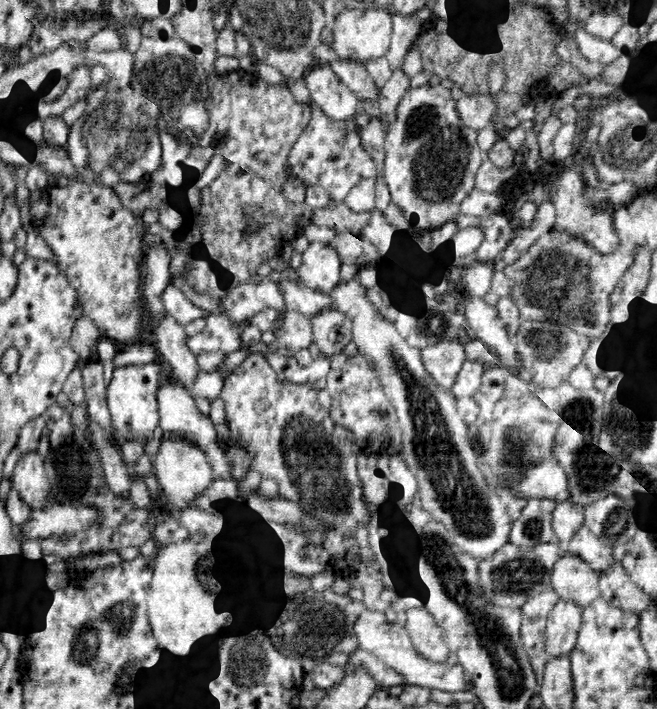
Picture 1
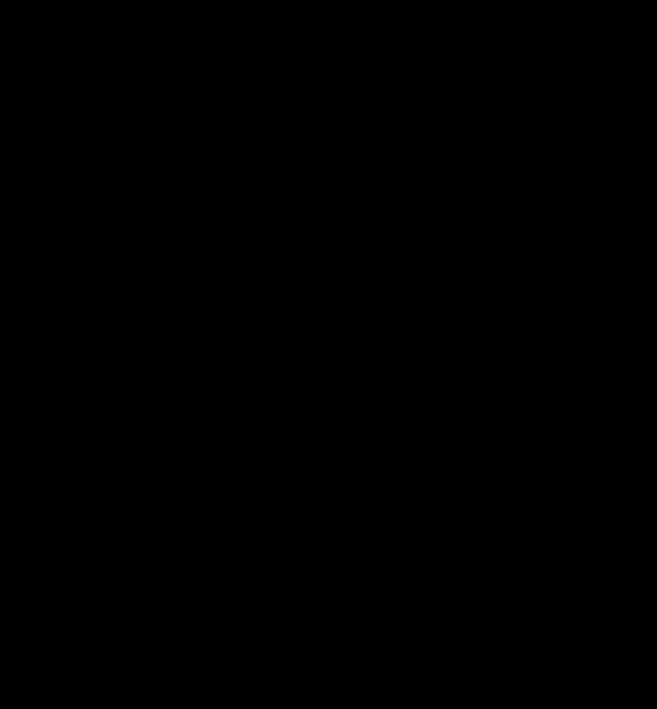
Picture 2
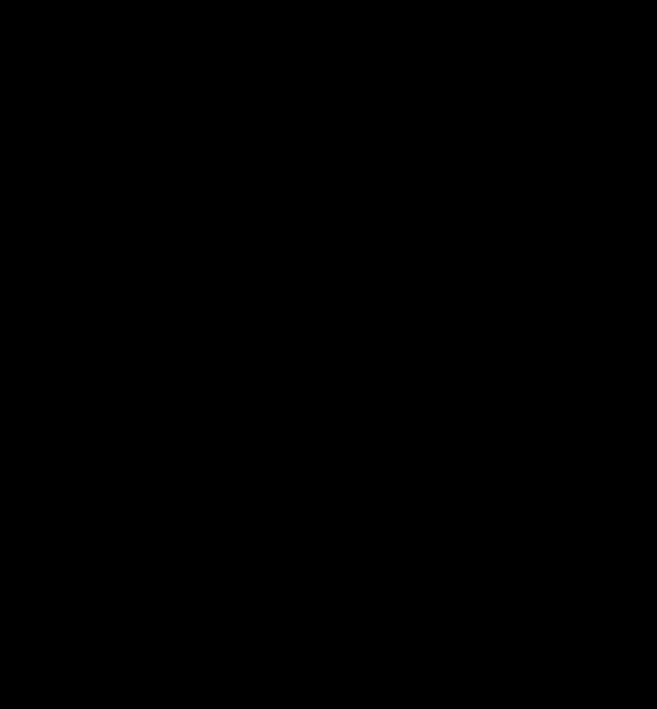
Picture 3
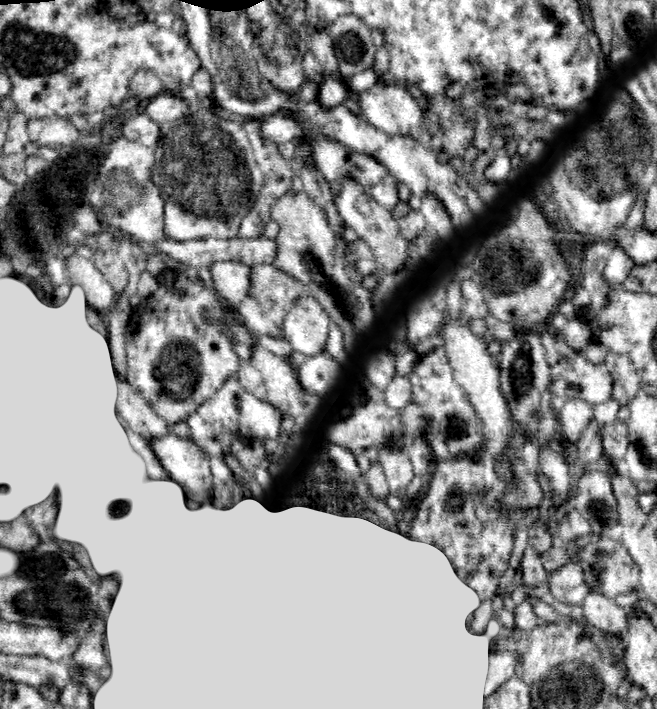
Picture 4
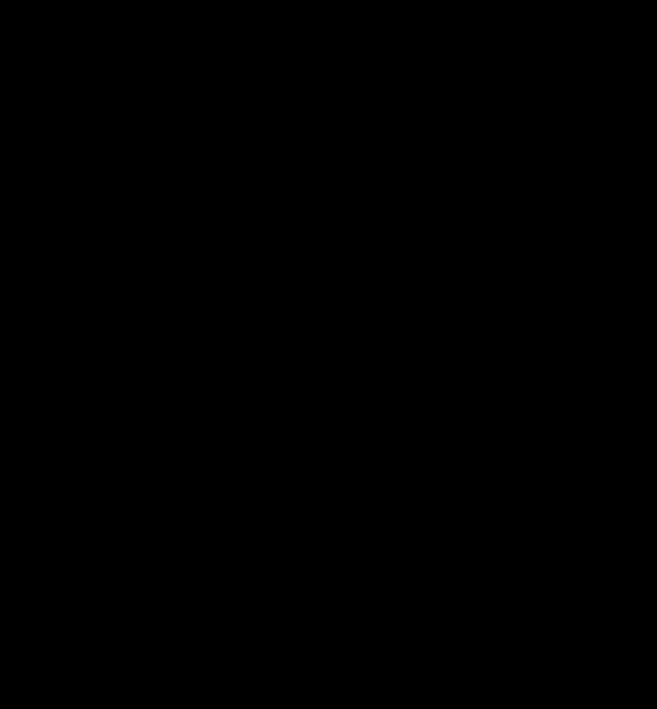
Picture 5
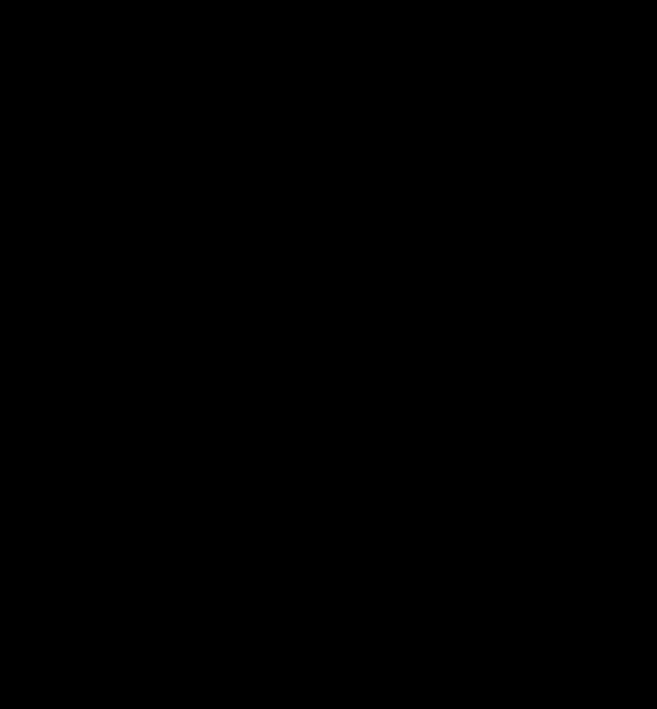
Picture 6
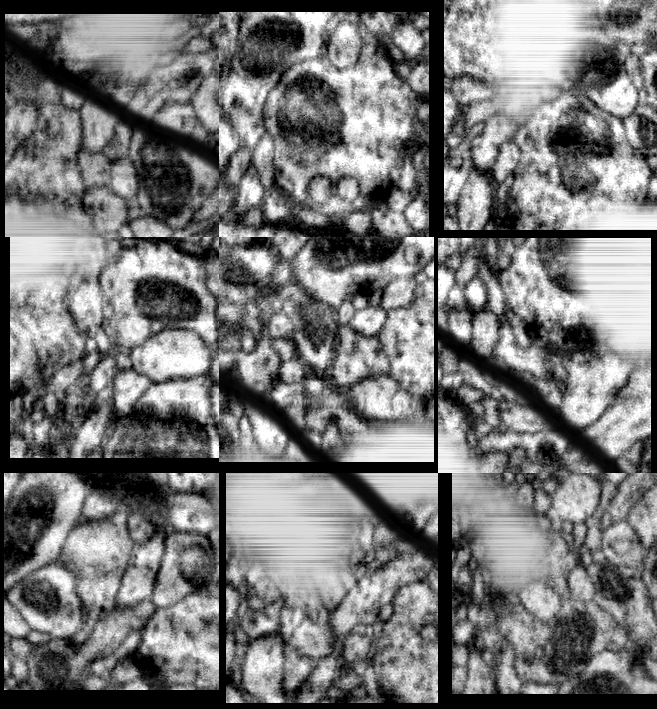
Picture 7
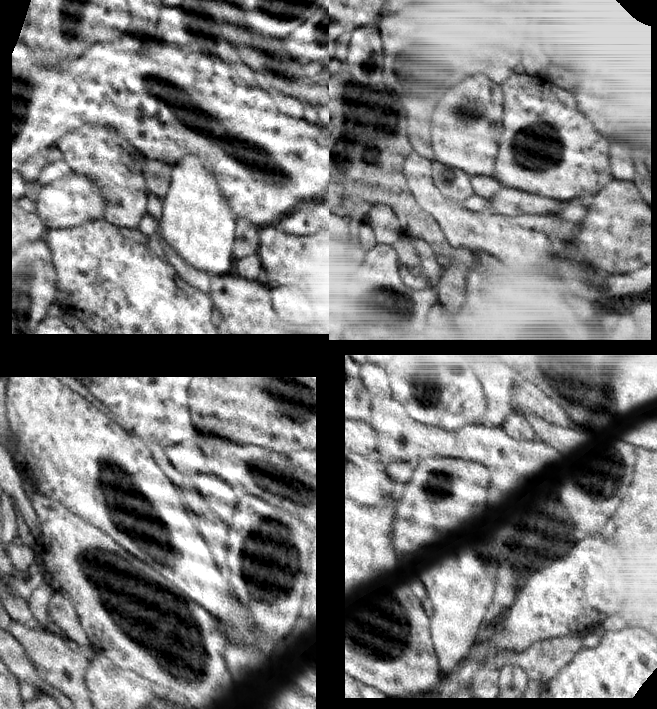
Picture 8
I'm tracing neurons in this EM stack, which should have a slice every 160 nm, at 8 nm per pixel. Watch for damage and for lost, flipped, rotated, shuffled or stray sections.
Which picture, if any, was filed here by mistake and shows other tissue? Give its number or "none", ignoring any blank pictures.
8

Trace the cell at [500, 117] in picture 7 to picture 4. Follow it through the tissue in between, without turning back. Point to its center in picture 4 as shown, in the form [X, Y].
[601, 610]

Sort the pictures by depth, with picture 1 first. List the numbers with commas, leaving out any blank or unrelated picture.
1, 4, 7

